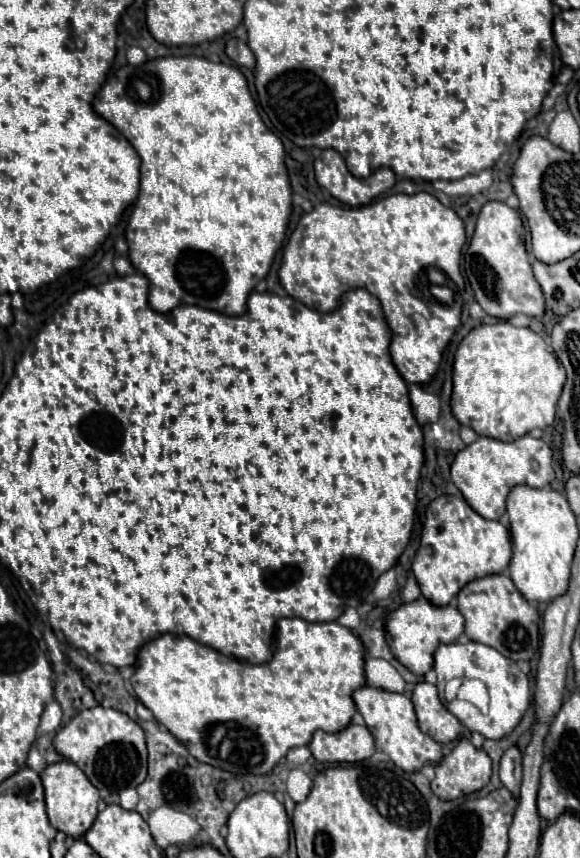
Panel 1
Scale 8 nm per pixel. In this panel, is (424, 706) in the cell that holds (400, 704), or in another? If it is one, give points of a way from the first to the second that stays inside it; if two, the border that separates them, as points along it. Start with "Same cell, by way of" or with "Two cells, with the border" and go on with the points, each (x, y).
Two cells, with the border (410, 696), (414, 704), (419, 728), (443, 745)

